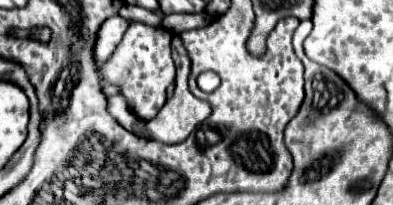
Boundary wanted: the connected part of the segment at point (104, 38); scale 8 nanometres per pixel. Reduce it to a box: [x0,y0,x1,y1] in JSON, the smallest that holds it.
[93,17,129,63]

